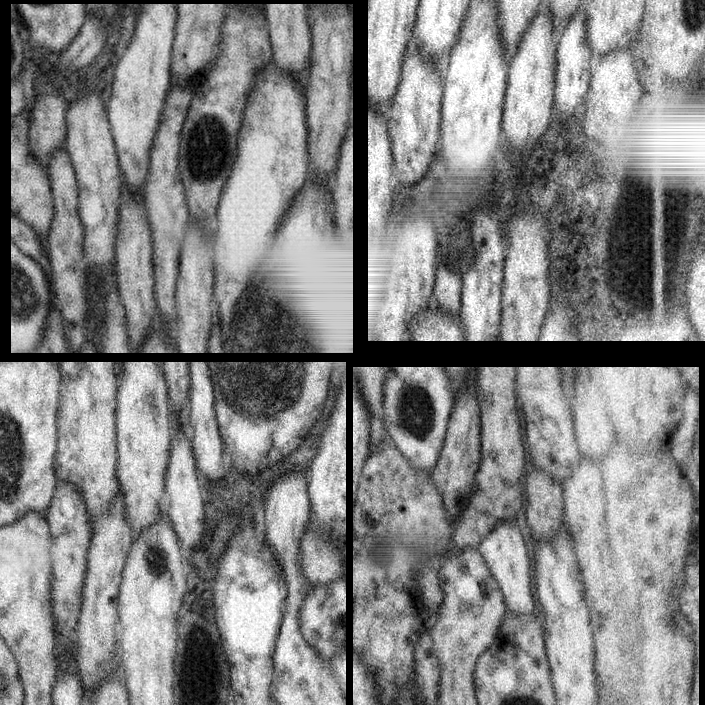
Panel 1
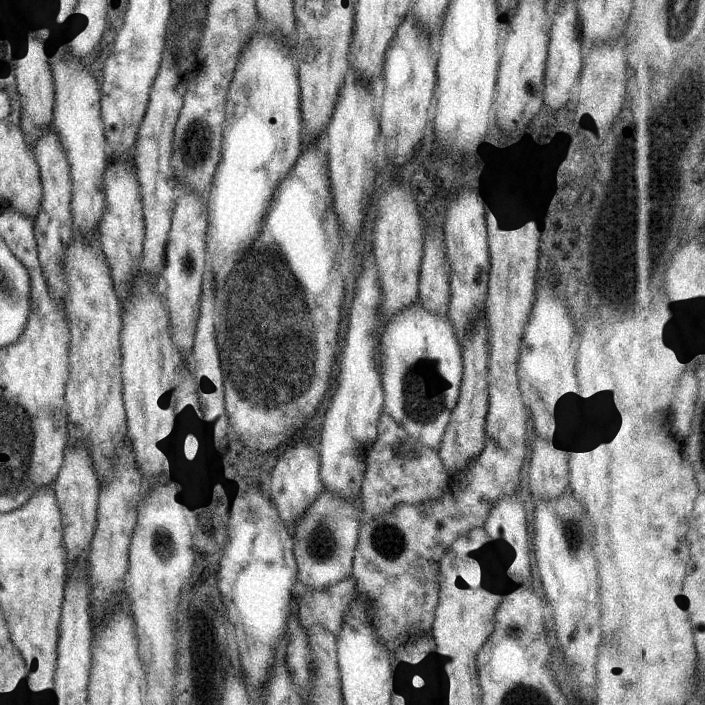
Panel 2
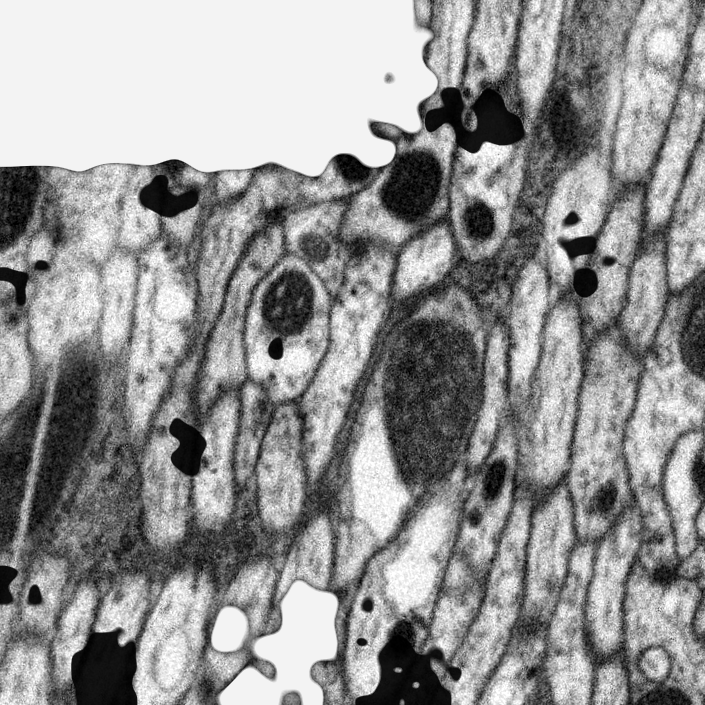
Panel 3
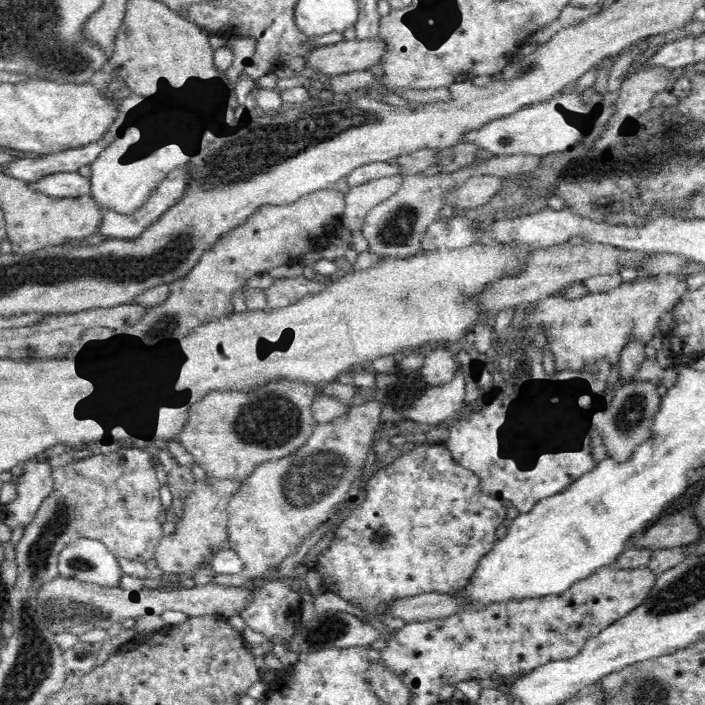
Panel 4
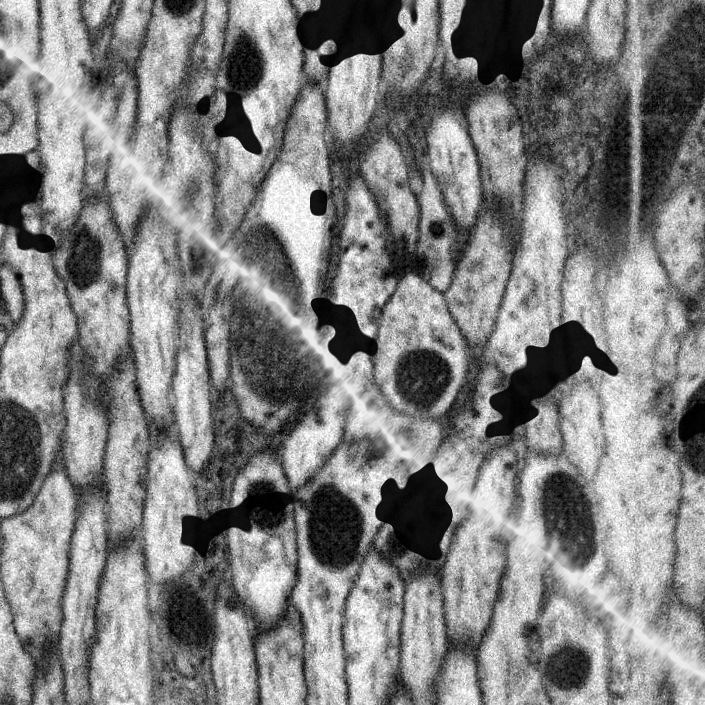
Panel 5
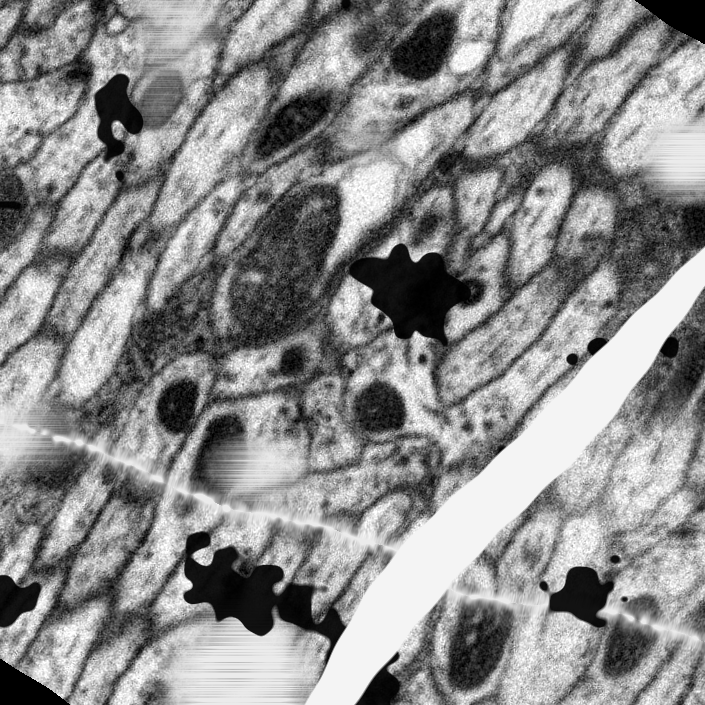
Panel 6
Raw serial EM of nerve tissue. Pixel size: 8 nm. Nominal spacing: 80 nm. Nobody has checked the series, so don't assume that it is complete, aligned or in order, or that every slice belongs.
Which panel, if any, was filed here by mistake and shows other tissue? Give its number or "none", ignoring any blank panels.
4

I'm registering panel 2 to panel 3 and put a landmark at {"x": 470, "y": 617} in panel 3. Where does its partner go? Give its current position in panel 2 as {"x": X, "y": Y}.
{"x": 185, "y": 116}

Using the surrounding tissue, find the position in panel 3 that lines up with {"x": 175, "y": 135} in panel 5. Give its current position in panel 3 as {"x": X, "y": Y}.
{"x": 478, "y": 593}

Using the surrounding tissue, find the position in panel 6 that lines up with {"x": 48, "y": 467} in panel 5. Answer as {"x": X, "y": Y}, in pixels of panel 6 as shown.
{"x": 8, "y": 249}

